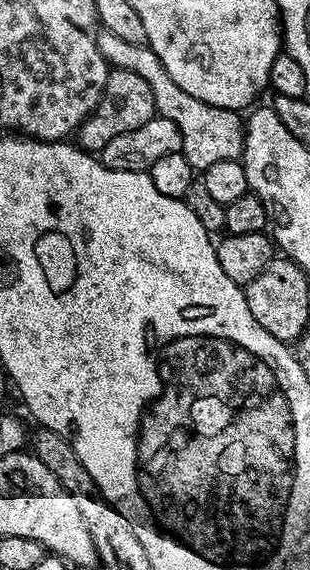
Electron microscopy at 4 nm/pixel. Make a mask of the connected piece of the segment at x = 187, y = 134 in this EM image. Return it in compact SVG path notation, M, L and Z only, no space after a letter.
M105 29L99 30L98 44L100 53L106 58L111 68L128 69L132 73L140 73L140 77L148 81L148 86L152 88L155 112L161 118L172 121L176 129L180 129L181 153L184 157L188 157L195 172L200 173L208 169L208 165L216 161L228 161L241 156L246 133L244 119L239 112L213 107L204 101L196 101L192 93L184 93L184 89L180 89L180 85L176 85L176 81L168 77L168 69L160 65L160 57L156 57L156 53L149 45L132 45L129 41L116 37L116 33Z

